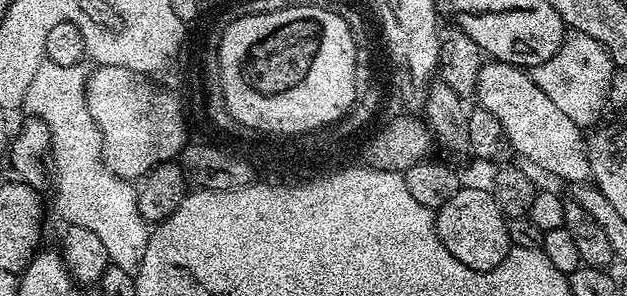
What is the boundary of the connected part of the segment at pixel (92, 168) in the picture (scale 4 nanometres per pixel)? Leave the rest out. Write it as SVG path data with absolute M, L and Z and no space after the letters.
M45 61L39 68L38 72L32 74L32 79L30 80L30 88L26 88L26 96L24 97L23 109L27 111L29 115L33 118L40 118L42 124L48 126L48 131L50 132L50 140L52 141L50 147L50 174L54 179L54 186L56 182L56 210L60 213L60 218L64 221L64 224L68 226L81 226L86 228L89 232L94 232L94 236L98 236L99 242L103 244L106 248L106 256L108 257L109 263L111 265L117 266L118 268L126 268L135 272L138 267L142 264L142 256L146 256L146 244L148 243L148 236L150 233L149 223L146 222L139 214L137 198L137 187L133 185L131 181L124 178L119 178L114 172L106 166L103 160L103 140L102 134L99 131L97 124L94 122L94 117L90 116L90 111L86 104L86 88L87 80L89 76L89 71L85 69L83 65L71 66L70 64L54 64L50 61Z

